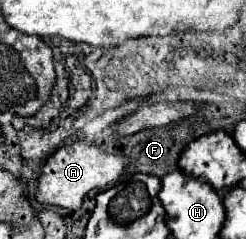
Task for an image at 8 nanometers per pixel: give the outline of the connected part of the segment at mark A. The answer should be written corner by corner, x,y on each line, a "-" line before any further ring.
76,140
68,146
58,148
58,152
54,152
40,174
38,180
38,192
36,198
42,204
50,204
50,206
62,206
68,210
78,210
82,206
84,196
92,190
92,188
104,188
112,182
116,182
122,174
124,168
130,164
130,158
124,154
112,154
106,152
102,146
98,146
96,142
84,142
84,140

